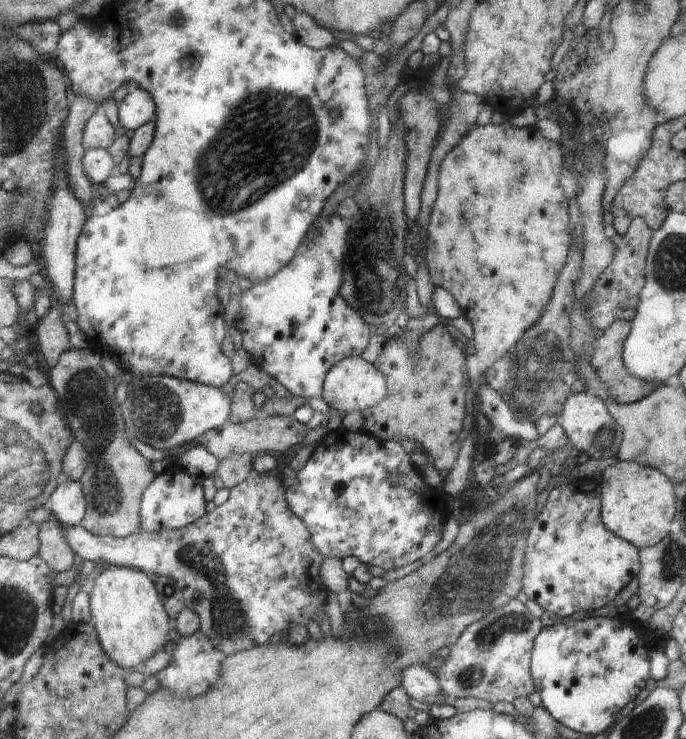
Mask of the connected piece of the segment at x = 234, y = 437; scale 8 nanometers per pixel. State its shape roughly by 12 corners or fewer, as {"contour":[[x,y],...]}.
{"contour":[[269,415],[226,422],[194,442],[222,459],[280,455],[300,445],[306,425]]}

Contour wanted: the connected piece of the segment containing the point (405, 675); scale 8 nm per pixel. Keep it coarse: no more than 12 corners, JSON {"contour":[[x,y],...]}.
{"contour":[[426,665],[402,672],[410,699],[445,704],[442,684]]}

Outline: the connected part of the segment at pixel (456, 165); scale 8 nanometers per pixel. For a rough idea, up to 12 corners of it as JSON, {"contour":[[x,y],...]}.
{"contour":[[474,125],[441,162],[431,281],[485,372],[569,254],[564,156]]}

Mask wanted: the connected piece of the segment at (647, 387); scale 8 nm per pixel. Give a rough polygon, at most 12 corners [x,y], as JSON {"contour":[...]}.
{"contour":[[631,322],[598,334],[589,362],[617,404],[636,403],[658,383],[625,367]]}

